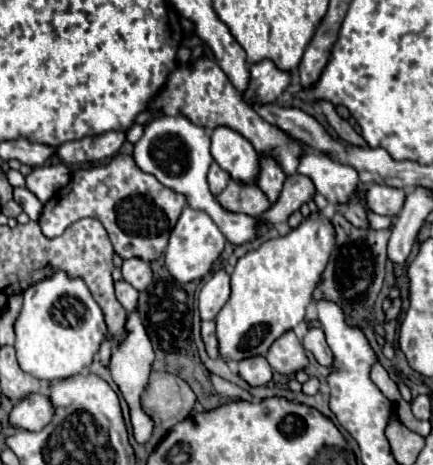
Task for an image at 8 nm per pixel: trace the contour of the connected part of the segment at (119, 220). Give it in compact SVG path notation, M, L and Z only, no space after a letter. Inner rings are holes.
M119 153L105 165L73 171L69 185L47 201L39 225L43 235L53 239L77 219L95 217L107 229L113 249L119 257L137 257L151 263L165 251L169 235L185 207L185 195L177 195L175 191L169 191L169 187L161 187L153 175L145 175L145 171L135 165L131 155Z

